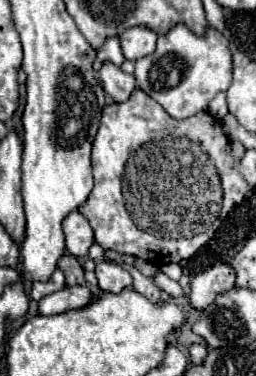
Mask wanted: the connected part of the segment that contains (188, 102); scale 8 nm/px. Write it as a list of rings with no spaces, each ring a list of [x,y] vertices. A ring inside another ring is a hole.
[[[174,25],[168,33],[158,37],[158,47],[152,55],[136,59],[136,83],[174,119],[188,119],[204,111],[218,91],[226,91],[232,81],[232,55],[228,39],[214,29],[206,37],[198,37],[186,25]]]

